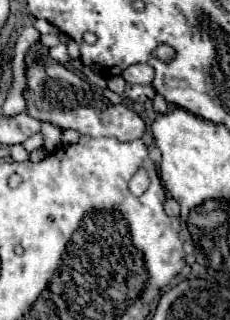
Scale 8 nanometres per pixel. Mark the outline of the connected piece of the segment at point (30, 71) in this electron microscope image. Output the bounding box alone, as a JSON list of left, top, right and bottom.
[25,63,145,141]

